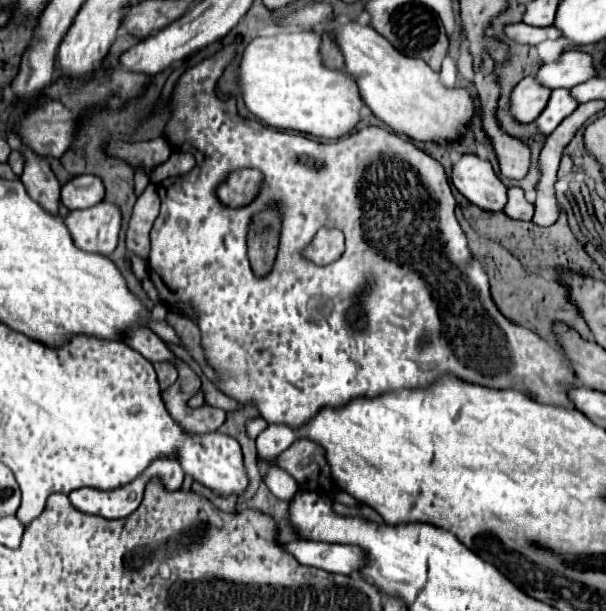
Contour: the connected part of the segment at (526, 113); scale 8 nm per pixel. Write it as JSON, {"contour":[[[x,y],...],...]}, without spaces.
{"contour":[[[524,78],[510,94],[510,114],[520,124],[530,124],[546,108],[550,90],[540,86],[534,78]]]}

